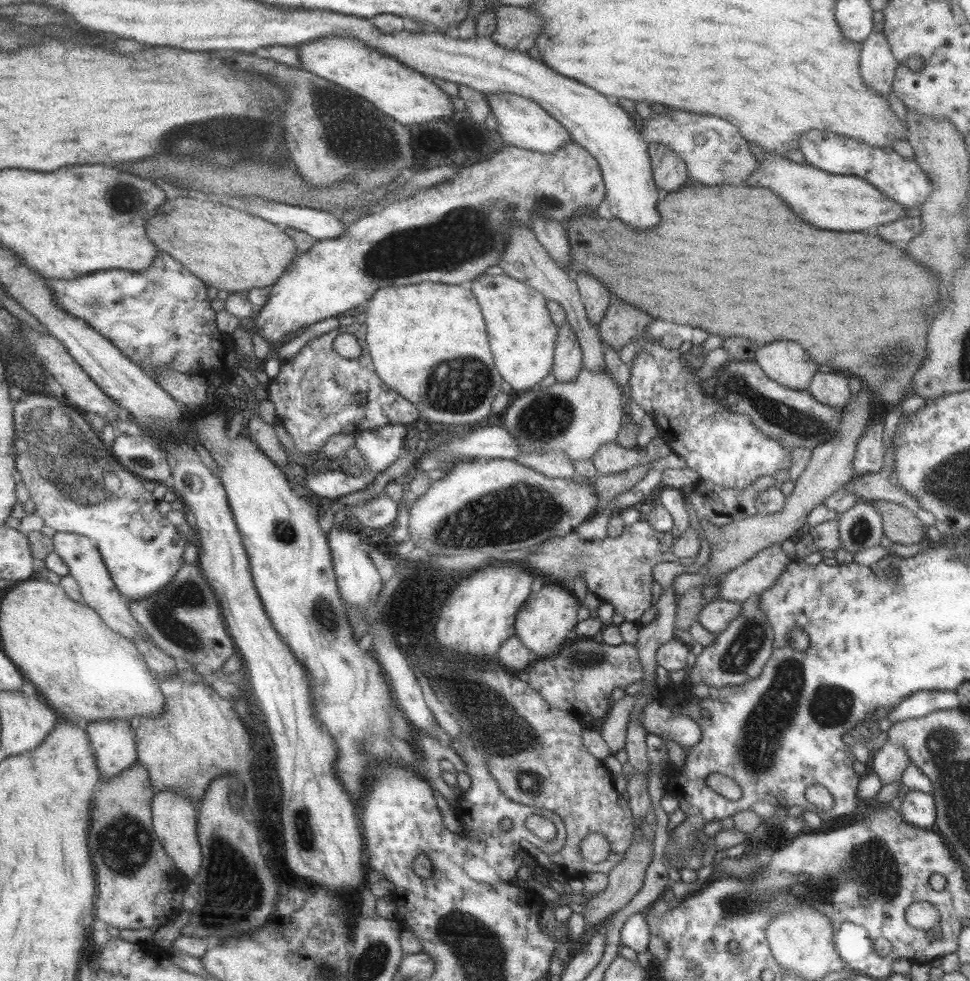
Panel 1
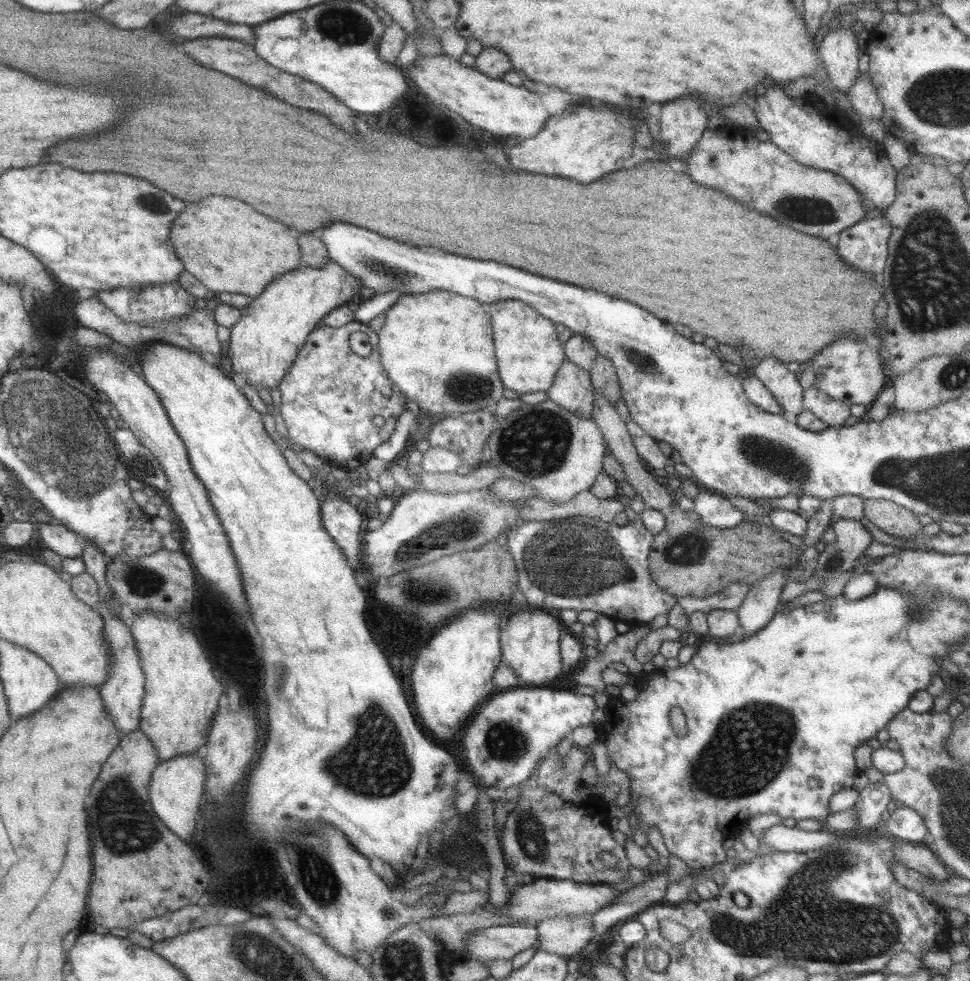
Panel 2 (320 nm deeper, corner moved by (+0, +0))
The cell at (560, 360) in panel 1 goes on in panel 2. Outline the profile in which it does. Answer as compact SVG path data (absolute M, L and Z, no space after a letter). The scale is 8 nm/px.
M564 359L555 373L552 385L546 390L551 402L581 418L592 416L594 388L590 374Z

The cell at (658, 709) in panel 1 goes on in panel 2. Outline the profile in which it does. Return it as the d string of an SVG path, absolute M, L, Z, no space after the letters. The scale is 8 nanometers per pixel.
M531 686L531 688L511 688L501 694L495 692L495 696L491 696L479 706L474 717L467 722L459 735L465 764L467 768L471 768L467 771L472 772L476 784L481 786L495 786L503 790L516 786L531 776L537 769L539 760L547 757L551 747L556 747L573 729L593 723L595 710L597 707L591 696L581 696L571 690L550 690L545 686Z

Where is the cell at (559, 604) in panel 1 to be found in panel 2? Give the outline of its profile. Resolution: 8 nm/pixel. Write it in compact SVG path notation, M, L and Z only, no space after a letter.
M515 608L499 633L500 658L522 684L544 687L563 671L560 659L560 632L566 630L556 613L537 608Z

